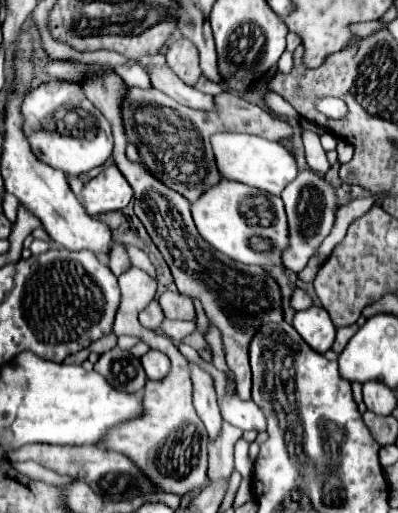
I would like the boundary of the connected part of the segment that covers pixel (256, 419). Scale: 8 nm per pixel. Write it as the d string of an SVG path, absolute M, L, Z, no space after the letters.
M185 343L179 345L179 351L189 361L195 361L195 363L203 365L203 369L207 369L213 375L215 389L217 389L217 399L219 399L219 405L221 405L221 415L223 415L225 421L229 421L231 425L235 425L235 427L239 427L243 431L249 431L249 429L265 431L267 429L267 419L265 419L263 411L253 401L241 401L235 395L235 381L233 381L233 377L231 379L223 379L223 375L219 375L219 371L215 371L215 367L211 363L203 361L197 355L197 351L191 349Z

